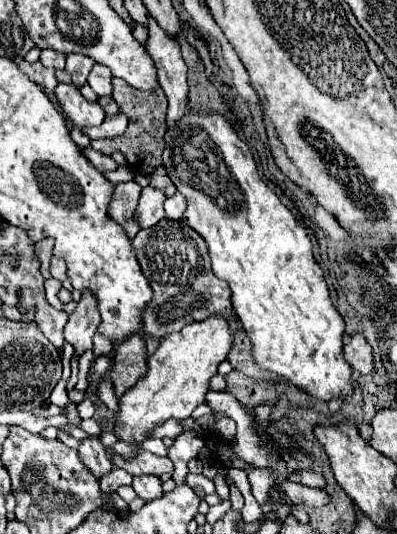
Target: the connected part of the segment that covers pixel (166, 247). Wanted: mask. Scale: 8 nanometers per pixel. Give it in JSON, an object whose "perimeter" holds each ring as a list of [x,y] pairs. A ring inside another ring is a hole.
{"perimeter":[[[162,219],[150,229],[140,229],[132,239],[132,245],[138,253],[142,273],[154,291],[154,299],[144,311],[146,337],[162,339],[192,321],[206,319],[206,315],[212,313],[224,315],[230,321],[230,327],[238,325],[230,303],[230,287],[212,273],[206,241],[194,229],[180,221]]]}

